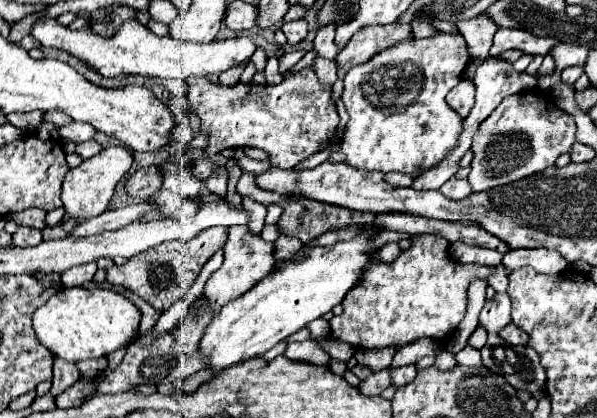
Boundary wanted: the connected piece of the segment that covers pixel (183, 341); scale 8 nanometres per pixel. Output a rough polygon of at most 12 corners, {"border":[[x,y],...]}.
{"border":[[215,312],[129,344],[97,394],[169,384],[203,368],[199,336]]}

